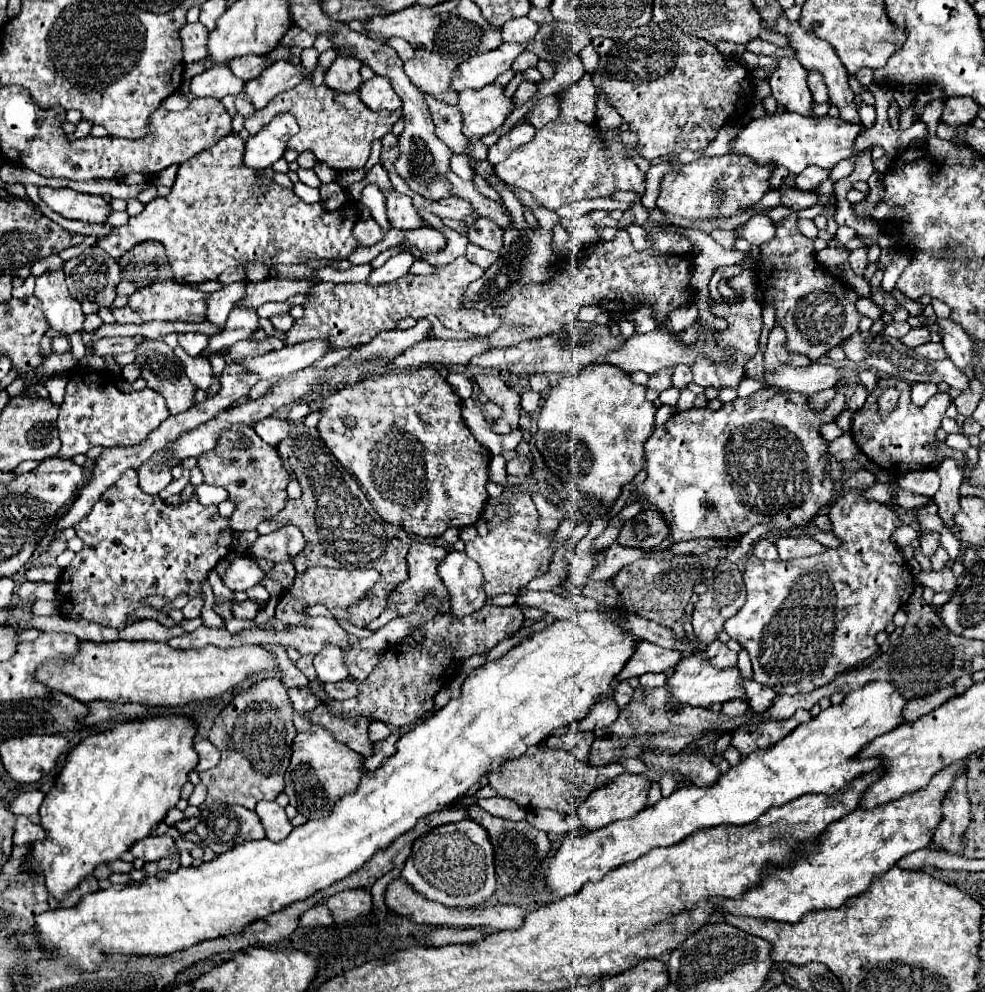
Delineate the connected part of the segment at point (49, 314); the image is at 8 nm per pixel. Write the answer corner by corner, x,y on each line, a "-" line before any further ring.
62,269
42,273
36,279
34,295
42,301
44,317
52,329
68,337
82,331
84,313
80,309
80,303
68,293

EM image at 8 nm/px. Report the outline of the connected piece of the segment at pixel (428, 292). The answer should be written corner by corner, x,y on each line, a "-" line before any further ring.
464,255
454,259
452,263
444,265
444,267
436,267
438,271
432,275
404,275
392,283
384,283
384,285
368,285
368,283
318,283
312,291
310,297
314,297
314,301
306,303
304,307
304,317
296,319
292,329
286,331
286,345
296,345
302,341
310,341
310,339
326,339
330,343
332,349
350,349
350,347
358,347
368,343
370,339
374,339
374,335
378,335
380,331
386,329
394,329
396,323
404,317
428,317
434,315
440,319
440,323
448,329
454,331
468,331
472,335
492,335
498,327
502,327
502,319
500,317
486,317
482,311
470,311
464,307
464,293
468,289
468,285
476,279
480,279
484,275
484,269
470,263

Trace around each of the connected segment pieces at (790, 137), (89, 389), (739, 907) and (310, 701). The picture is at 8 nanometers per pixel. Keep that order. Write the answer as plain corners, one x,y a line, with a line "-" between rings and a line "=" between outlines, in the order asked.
774,113
770,117
752,119
746,123
738,135
730,141
730,153
746,155
754,159
758,165
774,165
786,167
790,173
798,175
808,165
816,165
822,169
836,167
838,161
852,157
852,145
858,137
860,127
842,121
840,117
804,117
798,113
=
82,371
82,375
70,375
58,417
58,431
62,441
60,457
72,459
72,455
86,453
96,445
138,445
168,415
170,411
166,409
162,395
158,395
152,389
122,393
118,391
112,375
106,371
=
966,761
940,771
920,791
908,793
874,809
858,807
850,815
844,815
826,827
814,851
806,855
798,853
792,867
770,869
766,877
762,877
762,883
746,891
740,899
718,899
714,919
724,921
722,915
732,913
796,923
810,911
842,907
850,897
862,895
870,887
872,879
882,877
890,867
898,863
898,859
930,845
932,835
942,821
944,797
960,773
966,775
=
313,686
293,687
288,690
291,702
296,702
294,707
294,725
296,737
292,743
292,759
286,771
286,787
284,793
290,797
290,805
298,809
298,813
306,815
308,819
320,819
330,813
334,803
346,795
356,791
360,777
362,777
362,755
350,751
344,743
338,743
334,735
324,731
320,725
312,725
306,713
314,711
317,706
317,695
312,692

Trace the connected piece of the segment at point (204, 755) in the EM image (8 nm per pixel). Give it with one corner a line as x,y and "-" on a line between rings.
198,741
198,743
194,743
194,749
196,749
198,757
200,757
200,761
196,765
198,773
214,767
220,761
220,751
210,741

